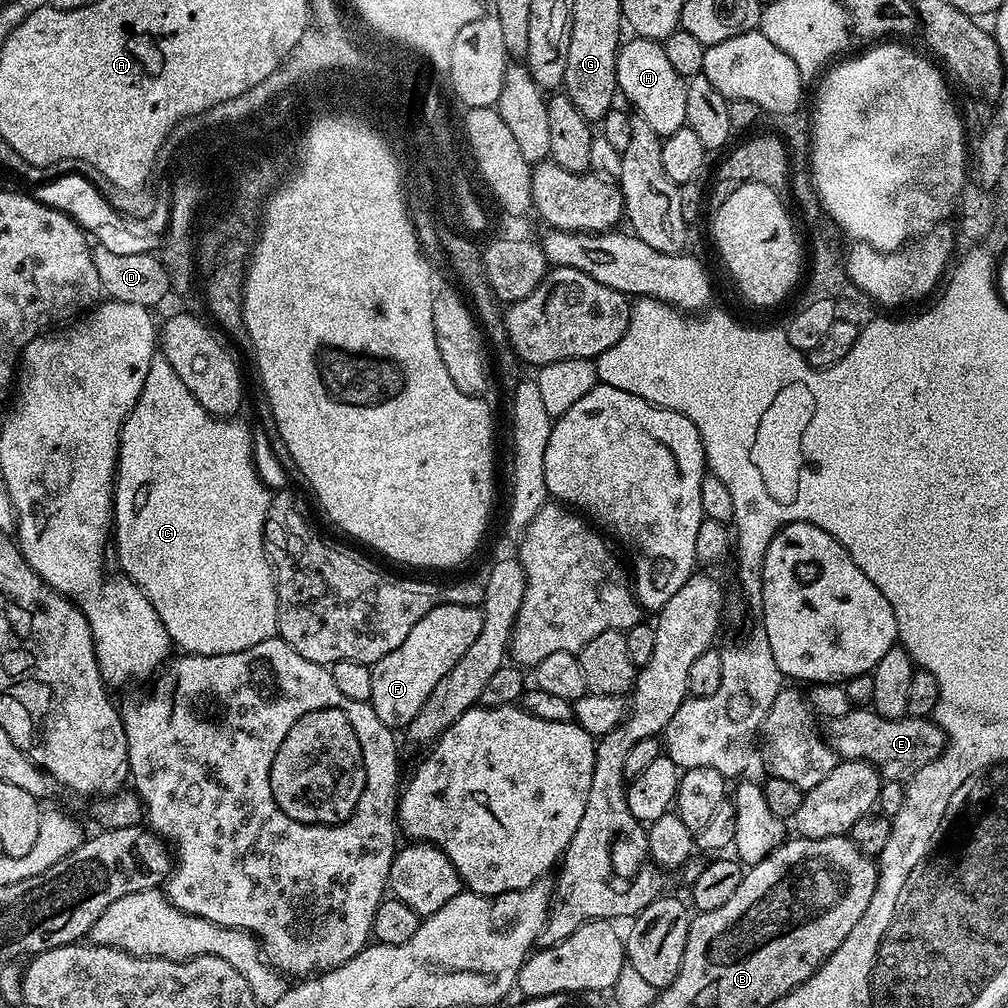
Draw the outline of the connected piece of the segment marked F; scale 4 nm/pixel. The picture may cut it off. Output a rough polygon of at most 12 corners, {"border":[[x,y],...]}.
{"border":[[435,604],[371,665],[374,714],[407,729],[478,638],[483,607]]}

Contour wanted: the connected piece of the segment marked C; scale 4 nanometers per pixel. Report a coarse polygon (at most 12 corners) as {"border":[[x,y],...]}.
{"border":[[163,355],[120,431],[119,571],[173,645],[277,635],[252,432]]}

